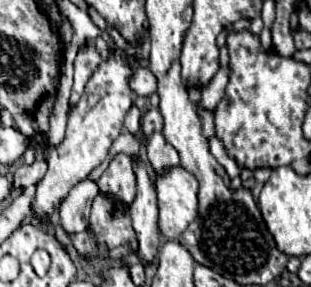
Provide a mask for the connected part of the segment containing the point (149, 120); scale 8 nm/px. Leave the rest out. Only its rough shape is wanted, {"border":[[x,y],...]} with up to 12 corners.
{"border":[[150,110],[142,116],[142,132],[148,138],[162,130],[162,114]]}

